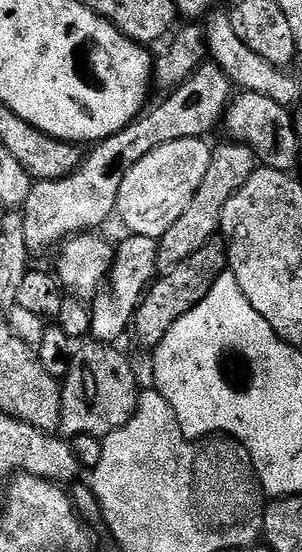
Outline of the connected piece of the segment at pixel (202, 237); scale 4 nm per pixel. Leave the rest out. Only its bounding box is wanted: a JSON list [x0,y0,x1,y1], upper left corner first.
[158,143,256,267]

